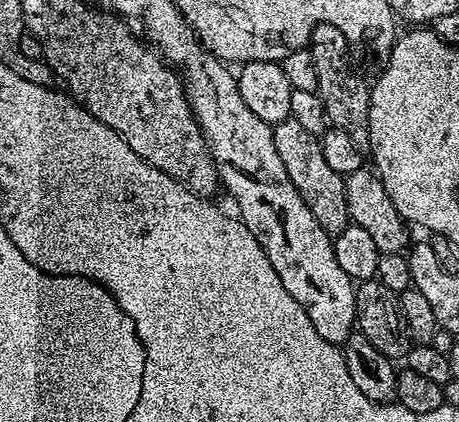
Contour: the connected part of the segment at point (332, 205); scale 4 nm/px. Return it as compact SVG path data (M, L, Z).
M290 118L274 124L273 145L277 147L277 157L281 157L285 165L285 173L289 173L289 181L293 181L293 189L301 193L301 201L305 201L305 205L309 205L309 213L317 217L317 225L321 225L321 229L325 229L332 237L340 235L349 225L344 176L338 175L325 162L319 139L313 133L301 129L301 125Z

